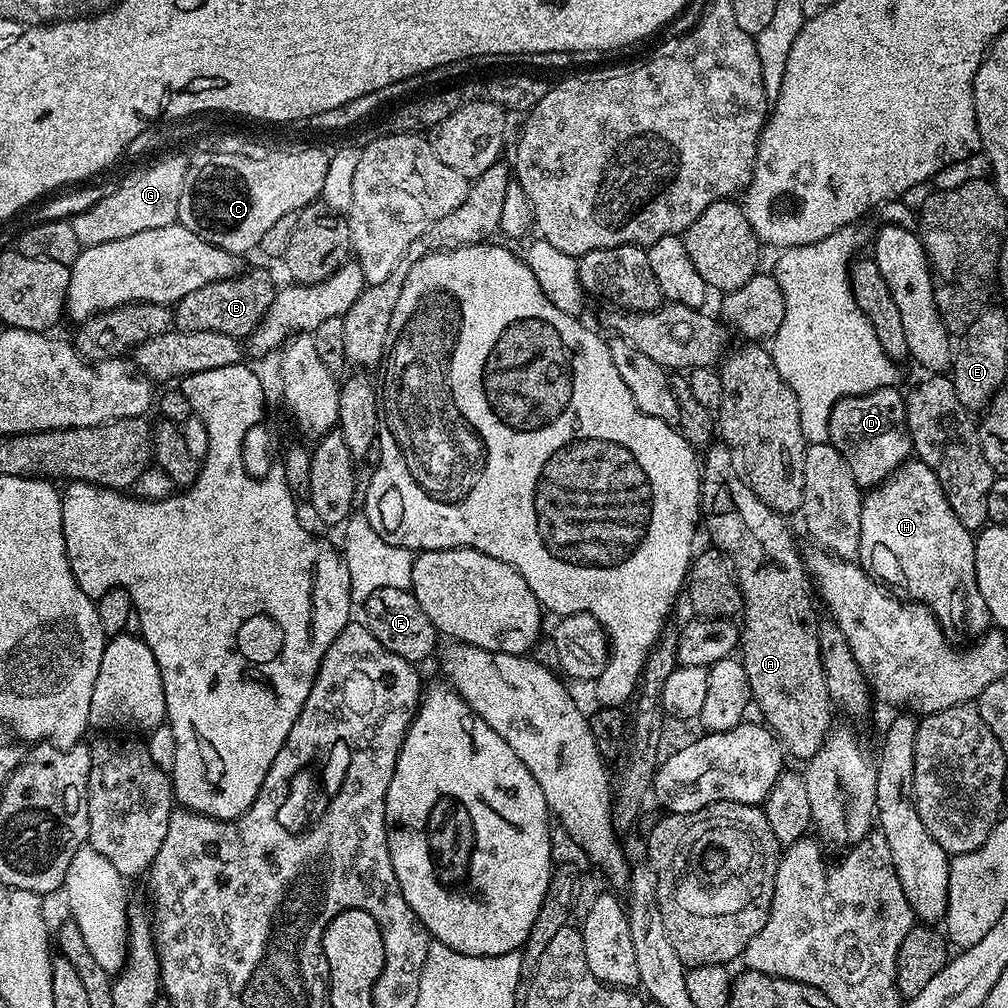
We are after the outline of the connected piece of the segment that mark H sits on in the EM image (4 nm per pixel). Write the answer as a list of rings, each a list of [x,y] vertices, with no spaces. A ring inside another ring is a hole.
[[[909,458],[881,484],[867,489],[862,499],[864,509],[858,560],[868,575],[893,589],[901,588],[909,601],[925,604],[936,615],[940,627],[949,633],[979,638],[989,631],[988,607],[976,581],[976,541],[973,533],[958,522],[954,510],[950,510],[950,502],[946,502],[946,494],[942,494],[942,482],[938,482],[938,474],[934,474],[934,470],[919,458]]]

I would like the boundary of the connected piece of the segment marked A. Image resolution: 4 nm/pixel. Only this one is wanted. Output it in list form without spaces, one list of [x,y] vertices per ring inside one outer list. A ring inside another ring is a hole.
[[[722,442],[713,443],[702,456],[700,514],[703,527],[708,527],[708,536],[712,539],[709,541],[732,561],[736,581],[744,599],[744,624],[742,623],[740,633],[738,656],[746,670],[755,707],[760,707],[760,712],[764,715],[763,723],[776,733],[785,753],[789,757],[797,756],[801,762],[807,762],[818,754],[834,727],[834,705],[827,692],[826,674],[823,672],[820,657],[818,617],[816,618],[816,612],[812,609],[814,590],[810,585],[802,552],[800,556],[796,549],[796,540],[788,529],[789,521],[770,506],[766,506],[766,502],[762,502],[762,498],[758,498],[758,494],[750,490],[736,466],[732,452]]]

